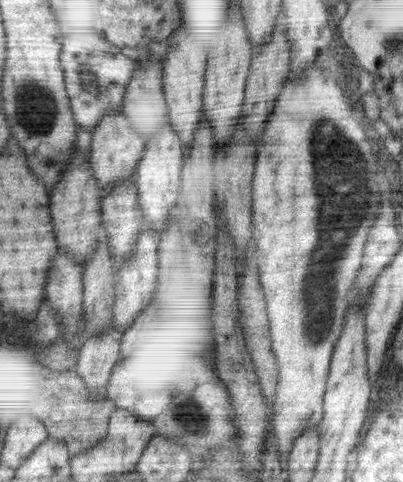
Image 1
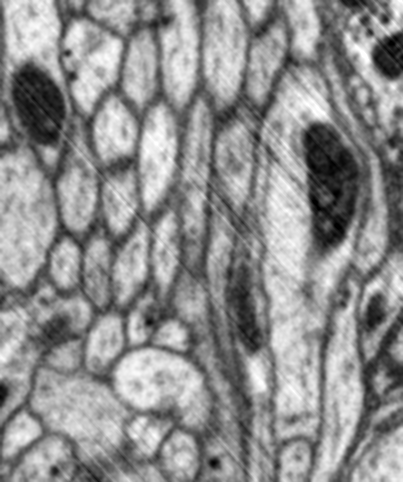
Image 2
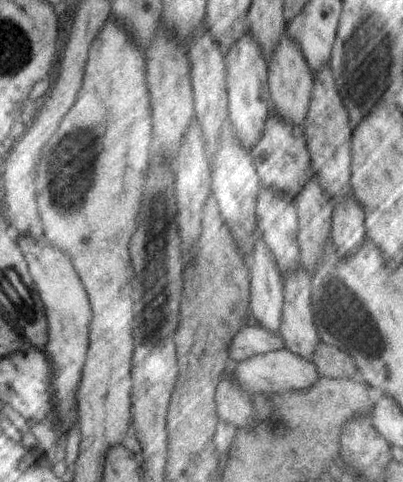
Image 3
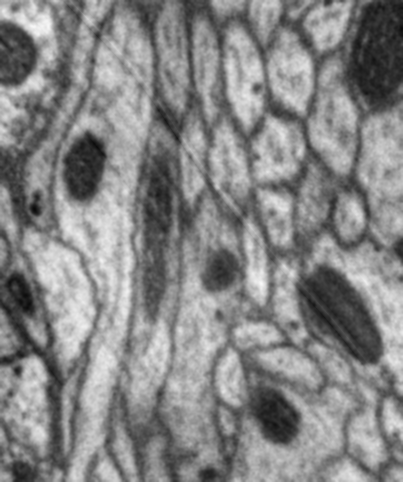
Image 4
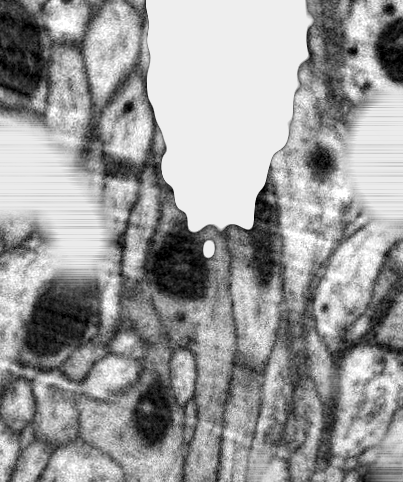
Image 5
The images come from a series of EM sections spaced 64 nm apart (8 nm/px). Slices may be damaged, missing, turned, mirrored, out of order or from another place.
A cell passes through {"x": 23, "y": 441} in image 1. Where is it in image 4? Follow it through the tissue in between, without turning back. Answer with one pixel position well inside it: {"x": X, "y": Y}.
{"x": 394, "y": 419}

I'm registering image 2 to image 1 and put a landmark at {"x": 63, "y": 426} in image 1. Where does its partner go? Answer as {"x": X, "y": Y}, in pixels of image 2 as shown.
{"x": 65, "y": 427}

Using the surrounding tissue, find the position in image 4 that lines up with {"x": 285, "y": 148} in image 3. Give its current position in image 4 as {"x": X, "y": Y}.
{"x": 283, "y": 160}

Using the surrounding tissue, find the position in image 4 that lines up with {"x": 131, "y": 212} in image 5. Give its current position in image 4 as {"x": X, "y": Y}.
{"x": 266, "y": 210}

